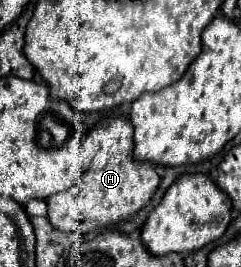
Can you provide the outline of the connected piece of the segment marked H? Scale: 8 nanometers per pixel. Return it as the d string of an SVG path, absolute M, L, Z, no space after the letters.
M105 118L83 140L85 166L81 178L67 190L47 200L49 222L63 232L91 232L95 228L127 220L153 198L159 176L151 164L139 164L133 158L133 128L125 118Z

